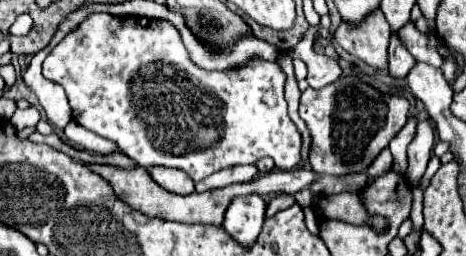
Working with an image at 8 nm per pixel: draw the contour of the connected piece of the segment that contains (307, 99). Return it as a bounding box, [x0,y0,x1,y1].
[300,76,408,176]

